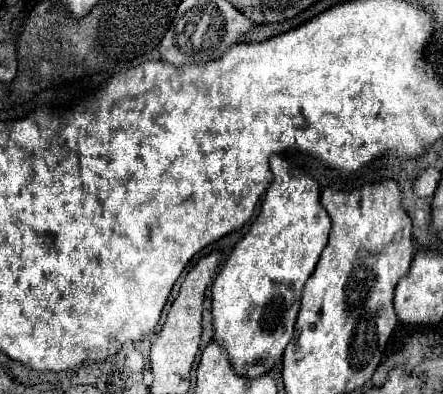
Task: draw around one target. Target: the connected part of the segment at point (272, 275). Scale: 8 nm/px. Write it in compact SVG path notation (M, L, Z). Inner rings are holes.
M281 156L271 158L271 172L273 182L267 188L255 222L249 226L249 232L243 236L243 240L235 244L211 288L213 340L223 344L235 374L245 378L259 378L271 372L273 366L281 360L283 350L293 336L293 324L297 318L303 286L319 262L331 228L329 216L319 202L319 186L313 178L305 176L300 168L294 167Z

